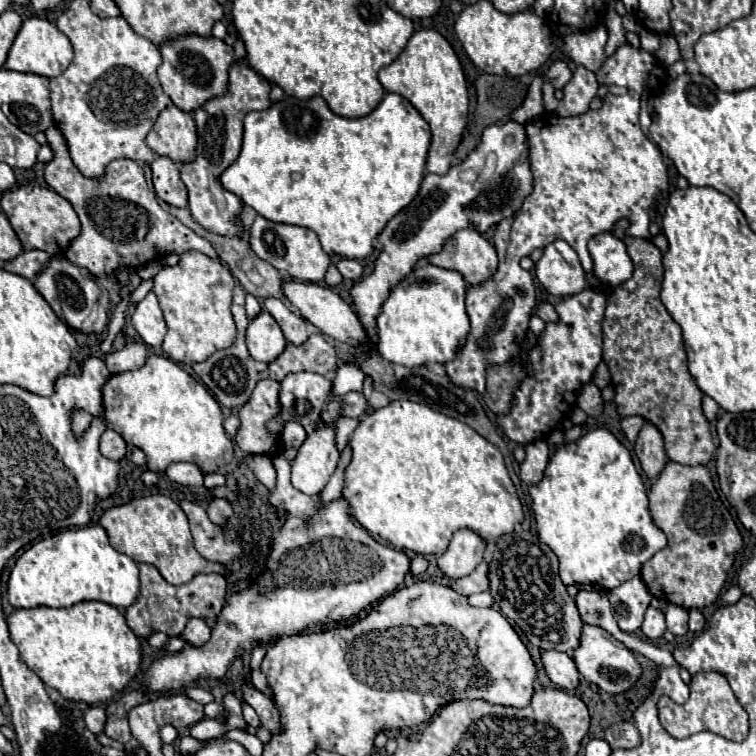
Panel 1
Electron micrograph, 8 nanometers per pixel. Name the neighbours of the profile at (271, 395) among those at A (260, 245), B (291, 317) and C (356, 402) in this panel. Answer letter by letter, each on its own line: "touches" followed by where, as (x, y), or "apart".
A: apart
B: apart
C: apart

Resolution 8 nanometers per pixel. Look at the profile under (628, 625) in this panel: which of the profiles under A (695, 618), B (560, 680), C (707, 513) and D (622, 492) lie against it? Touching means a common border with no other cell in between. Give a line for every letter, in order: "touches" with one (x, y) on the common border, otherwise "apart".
A: apart
B: apart
C: touches (646, 587)
D: touches (624, 582)

